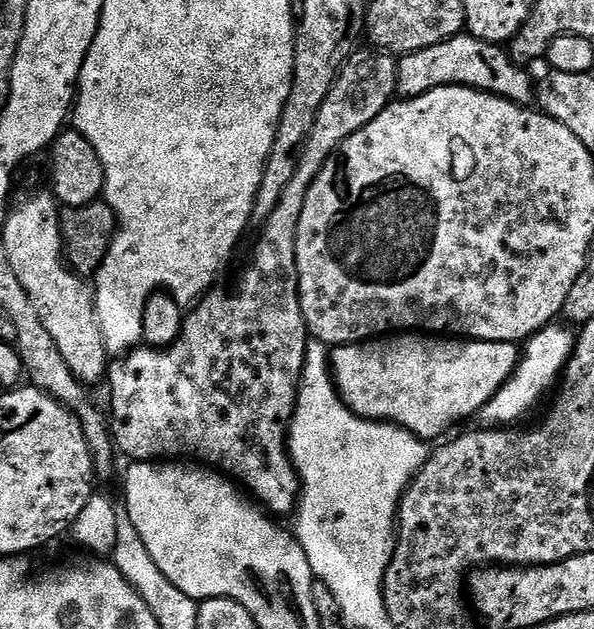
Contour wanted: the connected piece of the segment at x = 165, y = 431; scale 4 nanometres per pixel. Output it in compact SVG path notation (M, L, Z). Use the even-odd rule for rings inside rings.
M368 49L369 51L354 50L349 60L341 67L341 74L337 76L335 85L331 85L331 93L327 93L327 101L323 101L323 109L319 109L319 117L315 117L315 125L309 134L309 140L305 143L305 154L301 156L301 163L297 167L295 177L291 177L291 185L283 189L283 197L279 197L279 205L275 205L275 213L260 228L261 236L253 247L253 256L249 259L249 268L241 275L234 291L220 291L214 289L203 298L198 299L195 306L185 315L185 324L176 341L170 347L151 347L138 345L126 354L114 358L109 364L107 372L107 384L109 383L109 403L113 406L113 419L111 415L111 436L113 446L118 452L126 455L126 460L139 463L156 463L158 461L196 461L210 469L216 469L226 476L232 477L266 512L277 515L292 516L297 509L297 500L301 497L301 478L297 470L293 468L293 459L289 455L289 421L293 418L293 410L297 408L297 388L301 386L301 374L305 364L305 350L309 347L311 336L309 327L303 317L301 298L297 288L297 230L299 229L299 217L303 217L303 201L307 201L307 193L311 185L317 180L317 175L323 169L323 165L336 155L337 150L359 129L366 127L379 113L383 113L390 103L394 102L397 95L397 65L398 60L388 51Z

